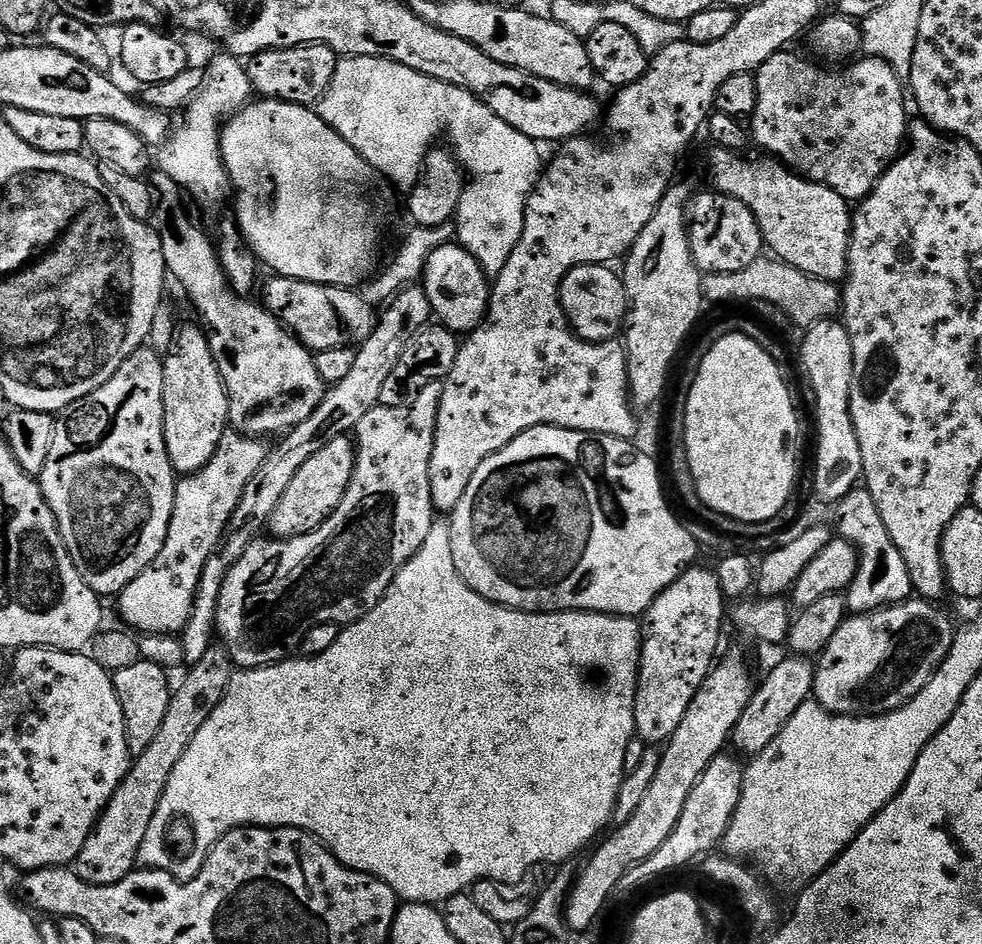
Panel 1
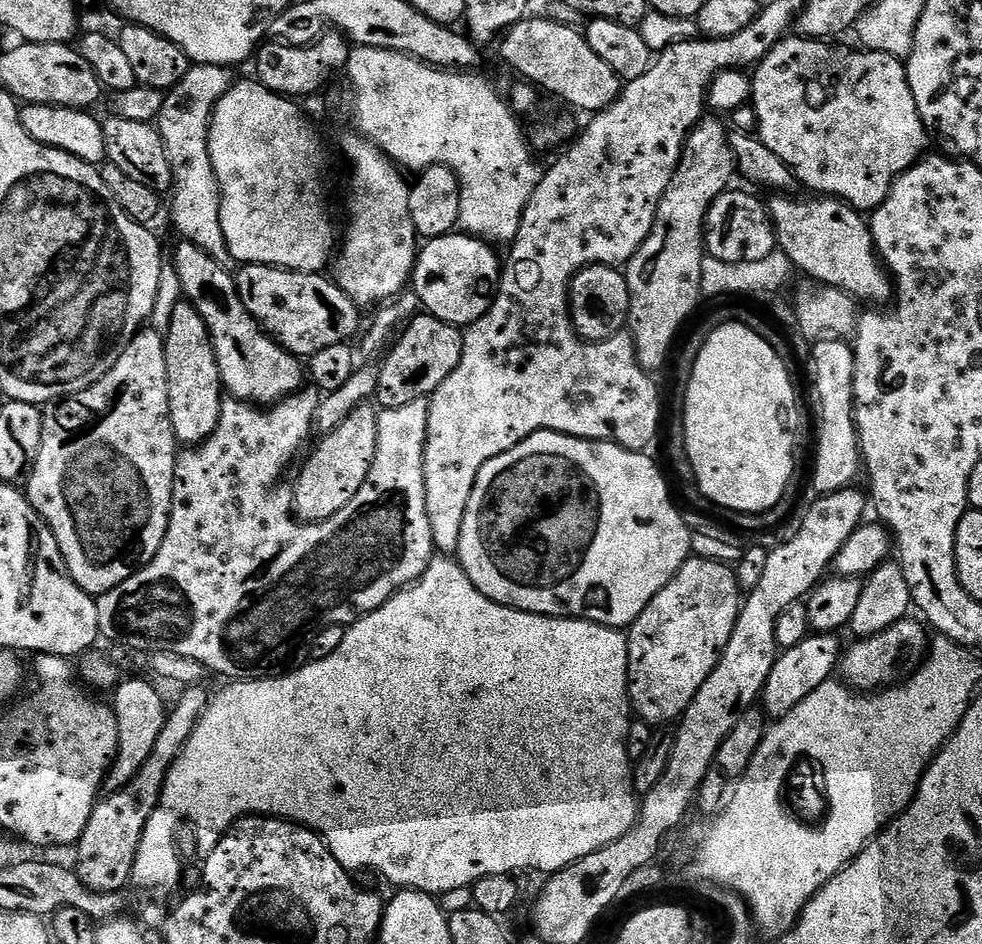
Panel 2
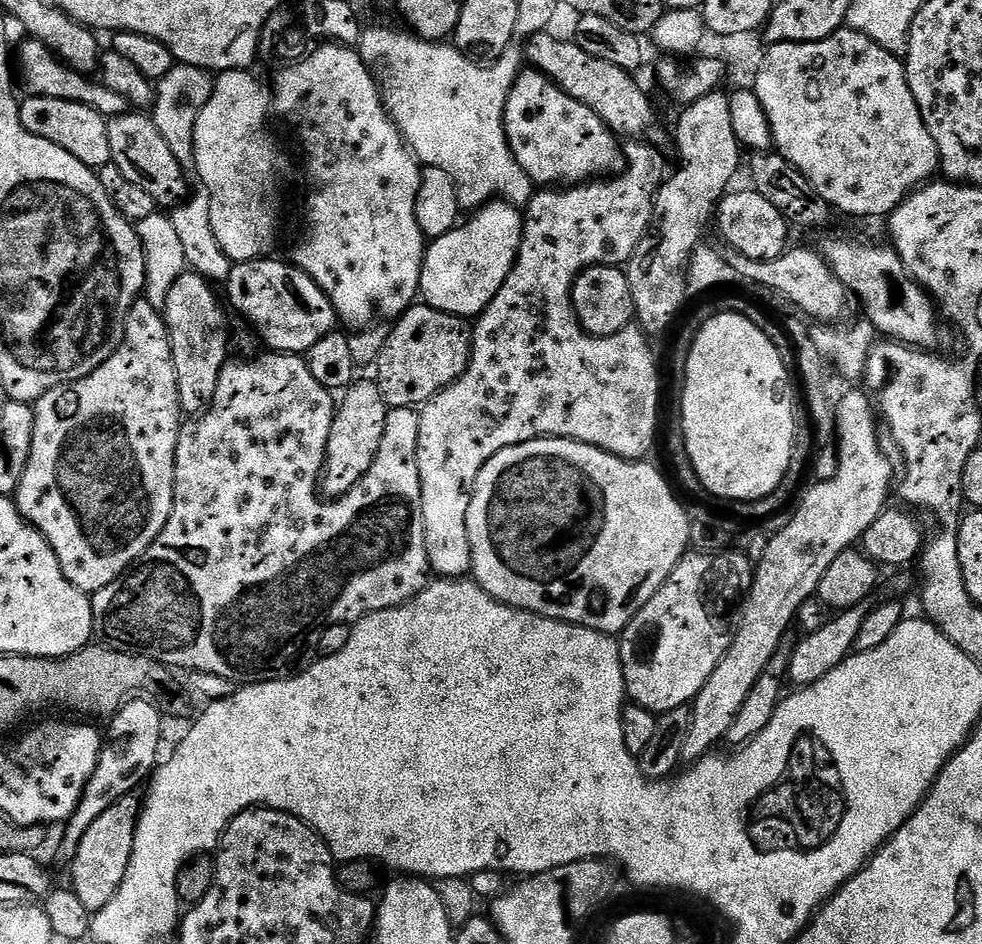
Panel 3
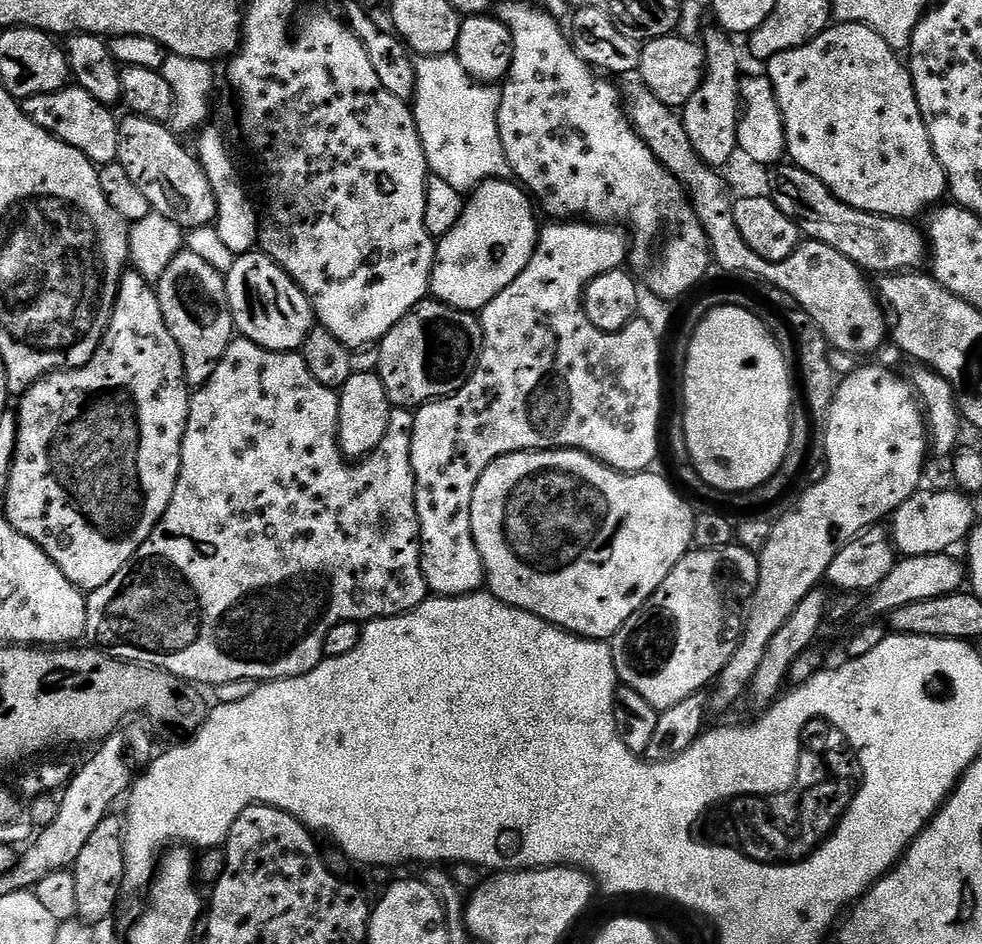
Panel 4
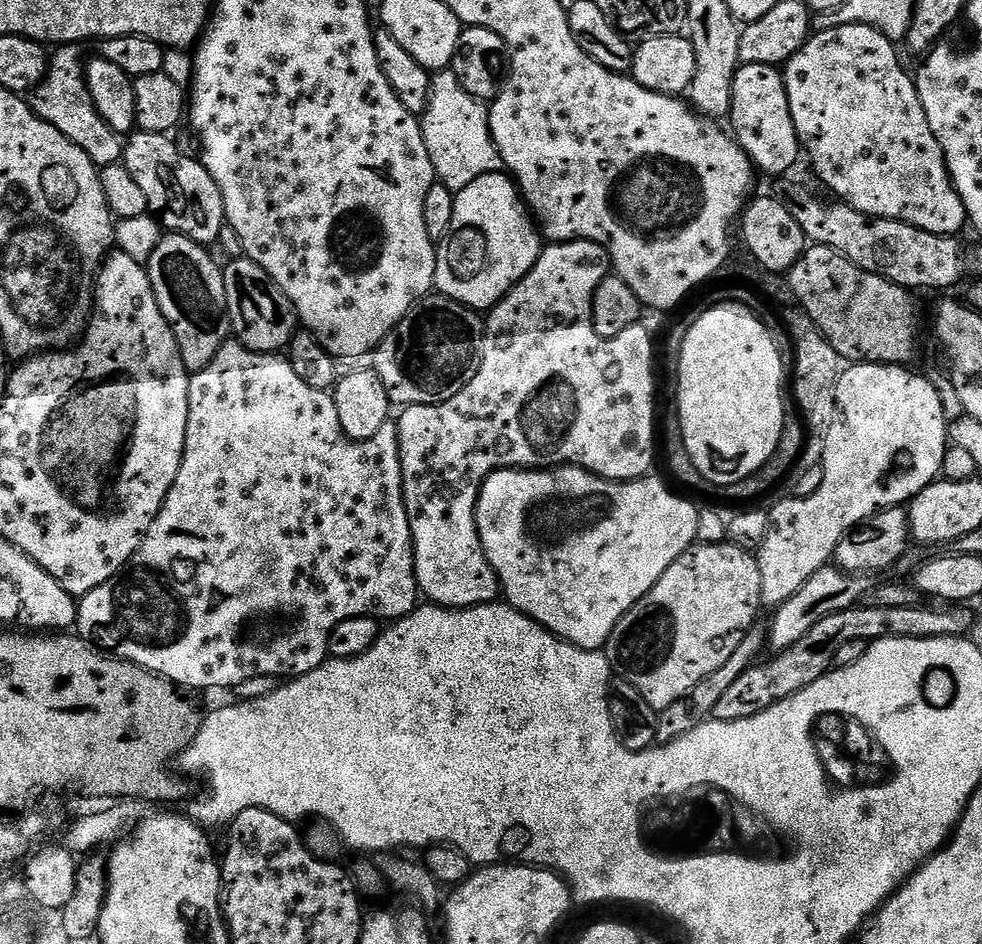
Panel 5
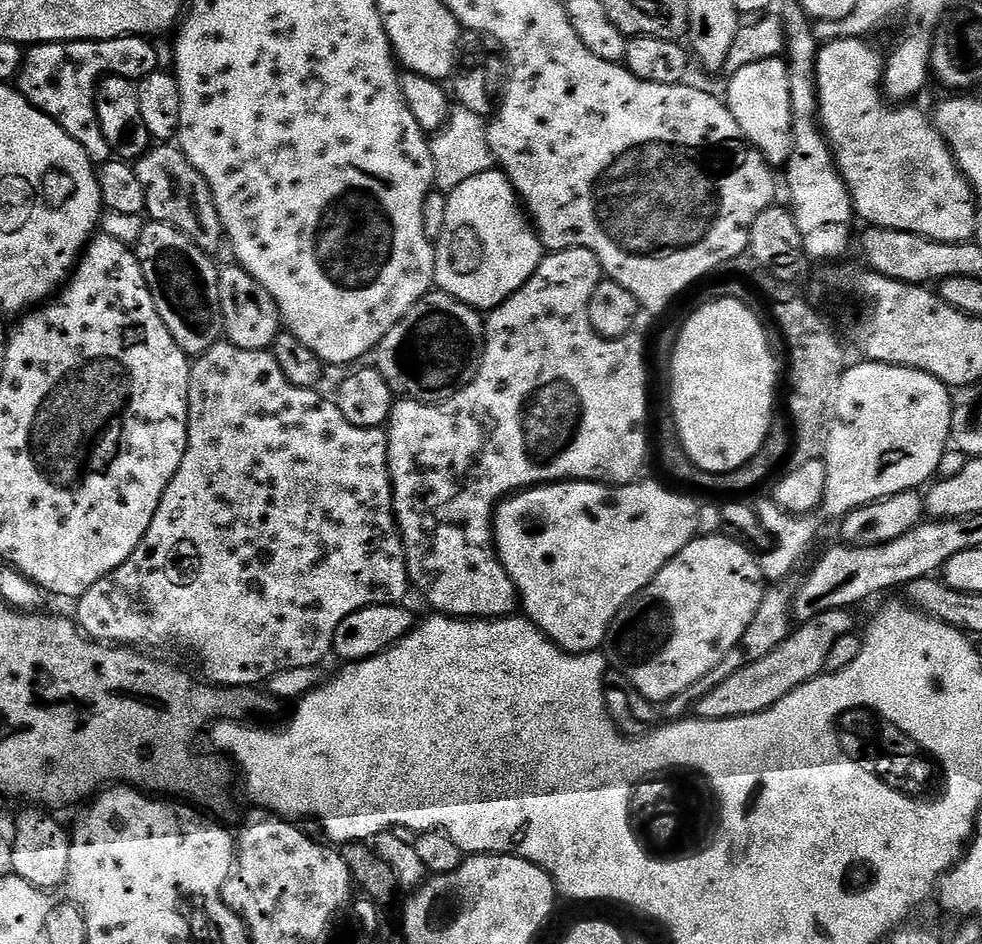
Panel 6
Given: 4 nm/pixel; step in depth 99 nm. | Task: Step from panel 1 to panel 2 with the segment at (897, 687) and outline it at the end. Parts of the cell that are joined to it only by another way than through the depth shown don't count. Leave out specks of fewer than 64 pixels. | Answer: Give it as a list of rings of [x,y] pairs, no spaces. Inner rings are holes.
[[[912,619],[899,620],[894,622],[894,626],[882,630],[882,634],[857,639],[852,642],[856,644],[850,645],[849,648],[847,645],[838,665],[843,683],[853,690],[872,694],[877,690],[902,684],[908,677],[913,676],[930,651],[930,632],[919,619],[916,619],[917,621]]]

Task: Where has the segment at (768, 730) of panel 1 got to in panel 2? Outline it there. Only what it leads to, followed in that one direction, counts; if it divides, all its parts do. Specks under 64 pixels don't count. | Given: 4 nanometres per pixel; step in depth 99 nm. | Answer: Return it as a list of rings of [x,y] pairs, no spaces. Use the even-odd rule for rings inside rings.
[[[809,634],[793,648],[785,648],[777,655],[762,693],[762,708],[769,717],[779,718],[790,714],[790,710],[794,710],[806,694],[814,694],[818,686],[833,679],[842,659],[842,644],[840,648],[838,637],[836,634]]]

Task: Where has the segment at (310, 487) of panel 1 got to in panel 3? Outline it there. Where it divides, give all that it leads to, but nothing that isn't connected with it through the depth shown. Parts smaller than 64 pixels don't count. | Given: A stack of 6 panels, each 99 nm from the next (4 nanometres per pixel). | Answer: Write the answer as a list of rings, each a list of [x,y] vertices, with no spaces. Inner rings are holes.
[[[357,379],[339,397],[336,417],[330,426],[328,456],[324,459],[324,470],[320,478],[319,491],[329,500],[344,496],[374,466],[374,458],[382,446],[382,434],[386,434],[388,404],[382,398],[382,390],[375,379]]]

